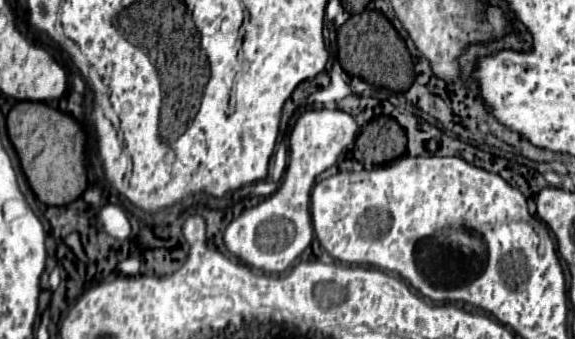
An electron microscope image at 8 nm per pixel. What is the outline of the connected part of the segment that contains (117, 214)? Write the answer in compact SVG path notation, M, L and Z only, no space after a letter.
M105 206L101 210L101 218L103 218L103 226L105 226L109 236L113 236L117 240L127 240L129 238L131 224L129 224L125 212L121 210L121 206Z

